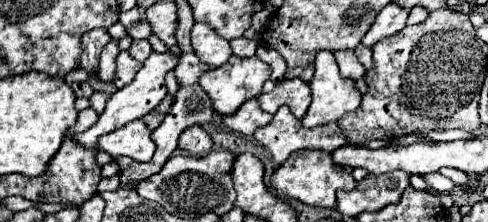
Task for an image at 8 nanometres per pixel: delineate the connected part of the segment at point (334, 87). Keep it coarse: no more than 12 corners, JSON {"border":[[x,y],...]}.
{"border":[[333,54],[315,58],[305,128],[357,110],[355,82],[339,74]]}

